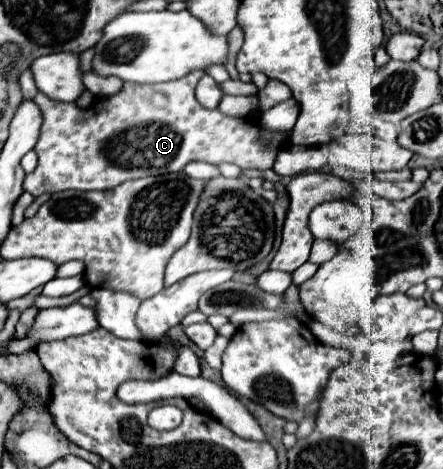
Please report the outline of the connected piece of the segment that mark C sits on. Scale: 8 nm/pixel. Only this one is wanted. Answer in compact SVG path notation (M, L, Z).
M194 70L180 80L162 84L124 82L124 88L118 94L98 98L88 108L80 108L76 102L58 102L38 92L34 100L44 114L40 140L34 148L34 152L38 154L38 166L34 172L26 174L24 192L30 192L34 198L38 198L42 194L54 194L62 190L110 190L126 180L180 172L188 162L194 160L208 164L230 162L240 168L256 170L272 168L280 148L264 144L260 140L260 128L256 122L252 122L250 118L230 118L220 110L208 110L200 106L194 96L194 86L202 76L202 70Z

